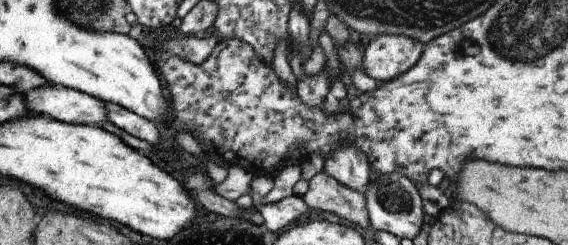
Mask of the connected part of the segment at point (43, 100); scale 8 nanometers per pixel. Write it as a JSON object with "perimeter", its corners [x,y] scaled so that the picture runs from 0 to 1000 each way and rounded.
{"perimeter":[[[88,339],[60,359],[42,408],[62,469],[79,469],[106,498],[176,514],[194,498],[185,412],[107,347]]]}

